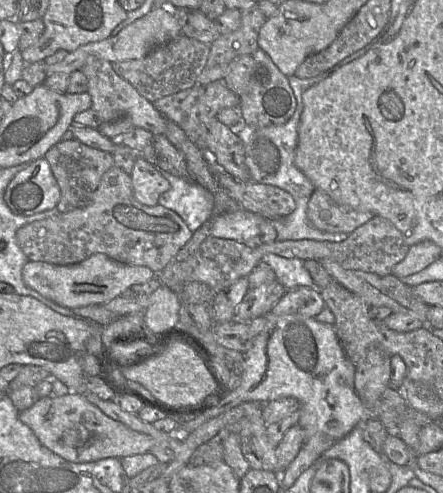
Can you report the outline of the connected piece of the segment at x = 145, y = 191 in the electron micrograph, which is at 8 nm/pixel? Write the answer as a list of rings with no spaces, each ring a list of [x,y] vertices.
[[[137,157],[131,172],[135,198],[146,206],[158,204],[159,196],[170,189],[161,171],[143,157]]]

